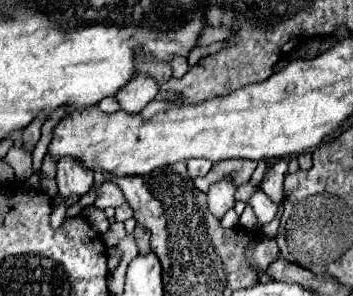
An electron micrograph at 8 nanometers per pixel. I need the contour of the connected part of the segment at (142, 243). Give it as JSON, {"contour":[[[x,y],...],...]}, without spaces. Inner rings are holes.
{"contour":[[[137,225],[135,231],[133,231],[133,237],[137,241],[137,247],[139,247],[139,253],[149,253],[149,231],[143,227],[143,225]]]}

